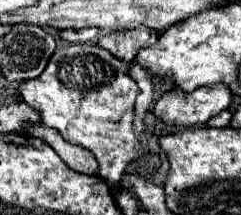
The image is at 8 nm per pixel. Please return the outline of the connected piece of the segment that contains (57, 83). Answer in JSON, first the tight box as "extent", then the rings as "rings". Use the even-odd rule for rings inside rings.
{"extent":[19,44,143,186],"rings":[[[97,44],[59,48],[43,74],[21,82],[19,92],[23,102],[41,114],[45,126],[57,128],[65,140],[95,154],[101,176],[109,184],[117,186],[129,164],[143,156],[143,150],[137,150],[143,142],[133,132],[133,104],[139,88],[129,74],[129,62],[117,60]]]}

